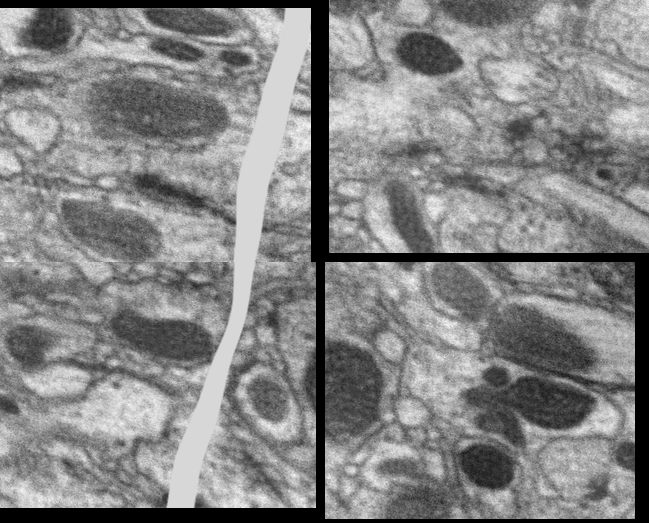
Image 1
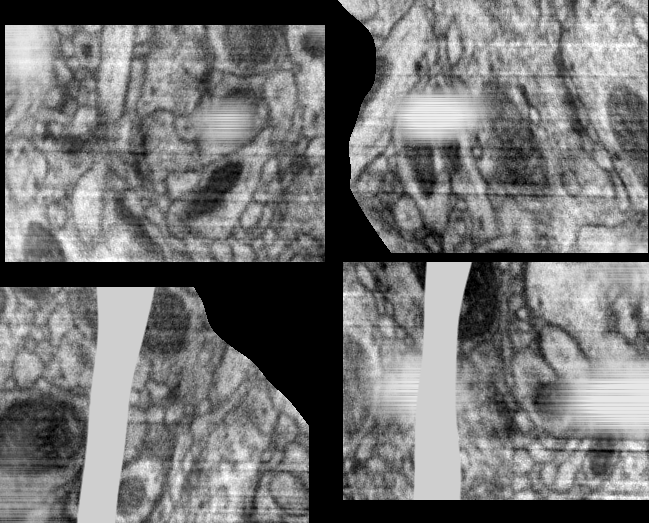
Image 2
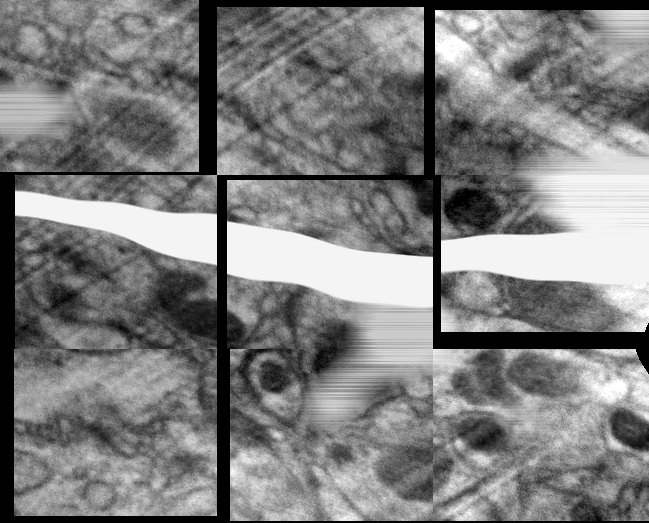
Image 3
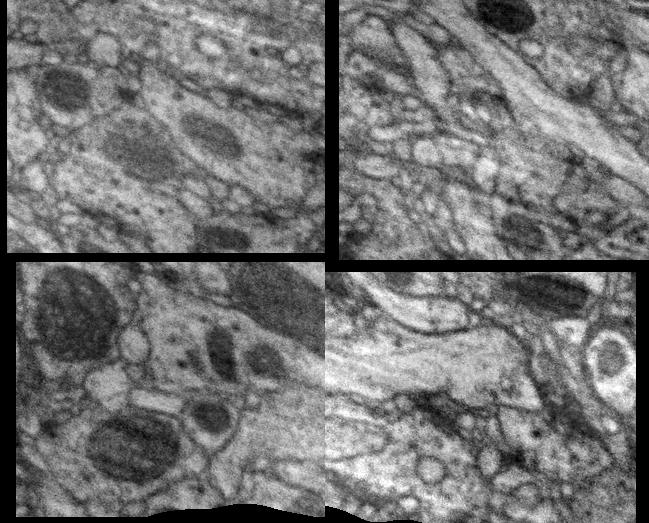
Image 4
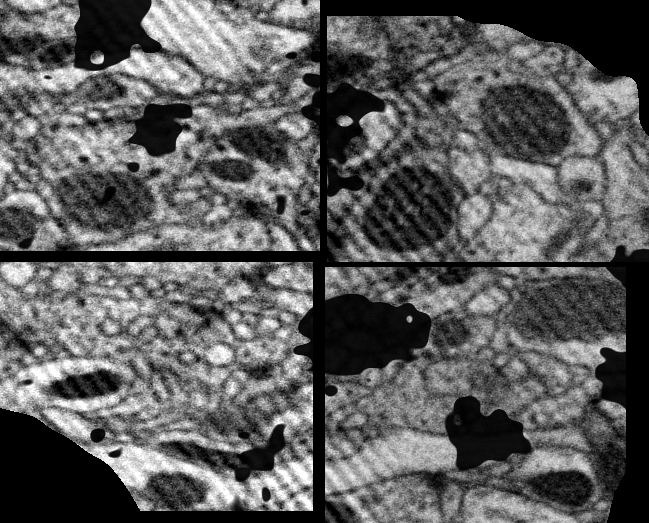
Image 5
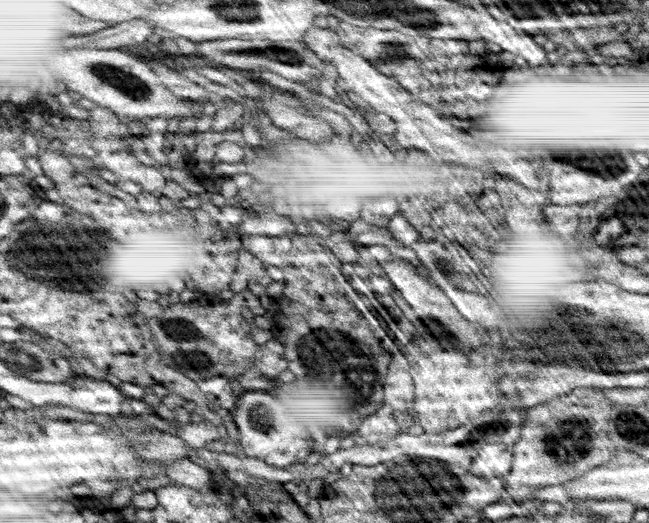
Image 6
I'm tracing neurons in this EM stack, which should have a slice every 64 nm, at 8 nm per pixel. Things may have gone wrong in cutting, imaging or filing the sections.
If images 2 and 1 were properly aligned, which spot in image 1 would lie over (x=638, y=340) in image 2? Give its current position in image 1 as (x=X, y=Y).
(x=43, y=453)

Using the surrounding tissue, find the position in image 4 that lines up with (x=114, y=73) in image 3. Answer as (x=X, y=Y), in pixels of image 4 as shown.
(x=189, y=87)

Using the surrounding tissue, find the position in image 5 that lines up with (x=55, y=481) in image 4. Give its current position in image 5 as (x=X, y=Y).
(x=475, y=53)

